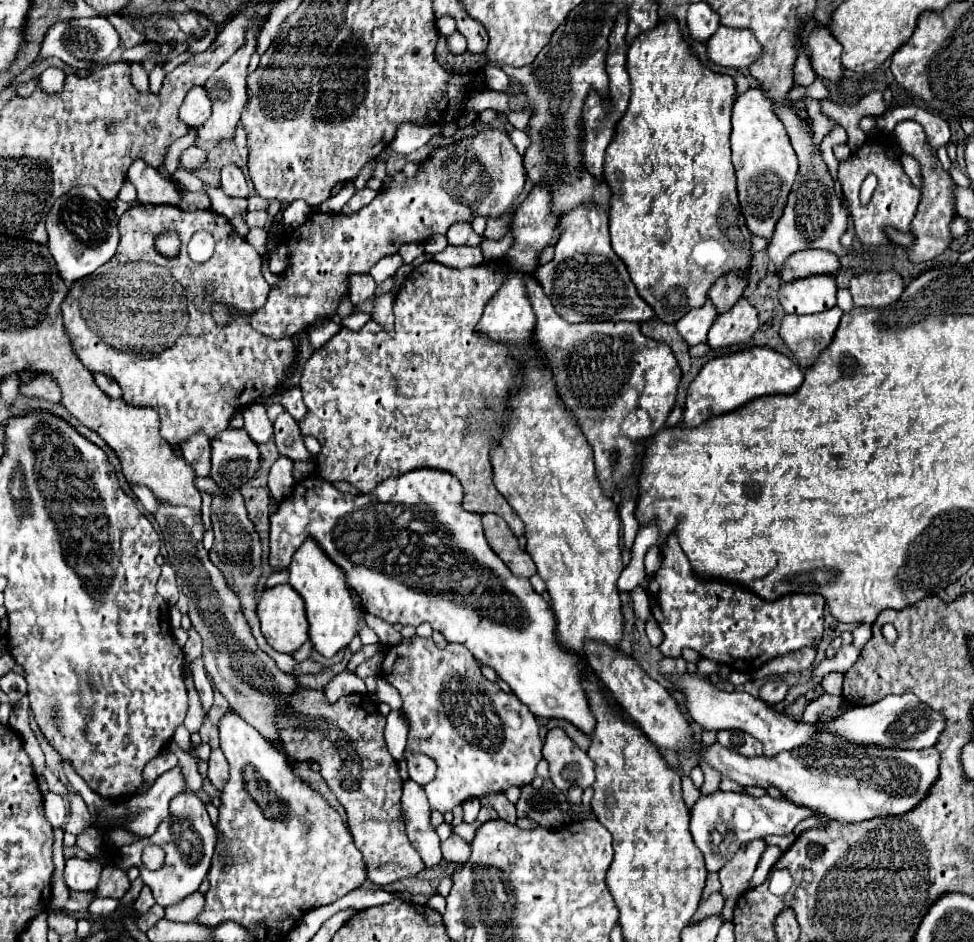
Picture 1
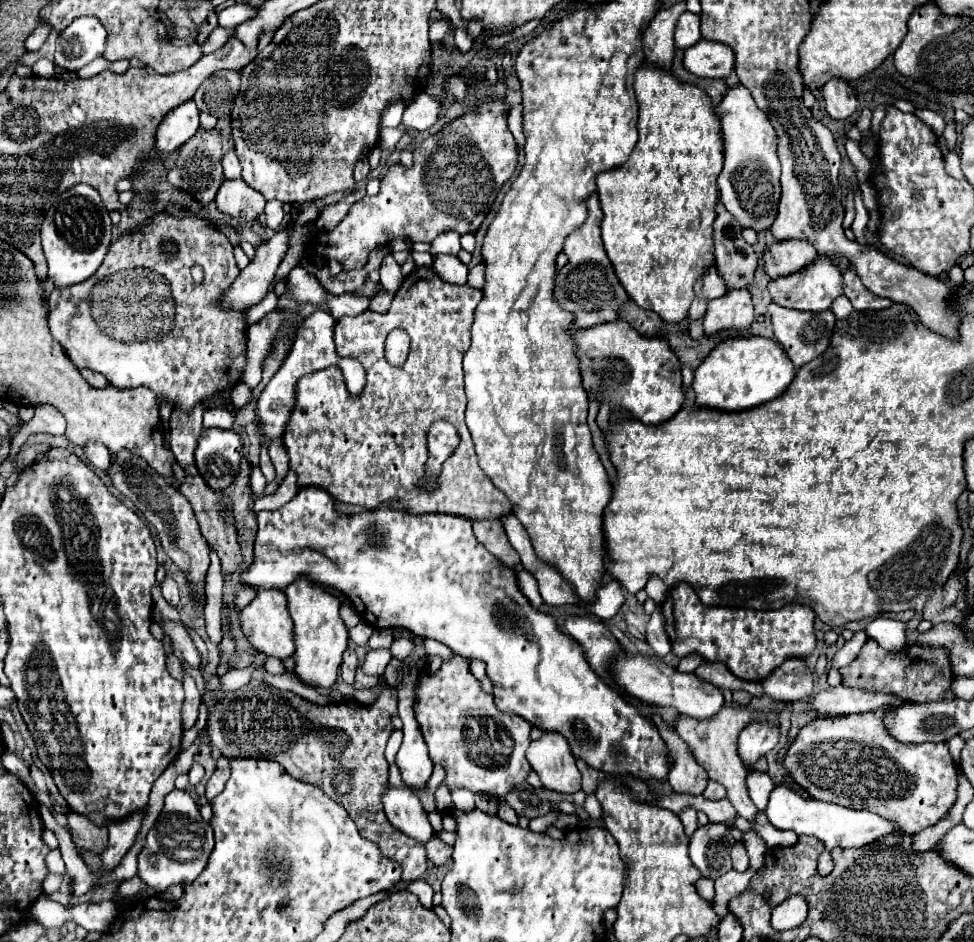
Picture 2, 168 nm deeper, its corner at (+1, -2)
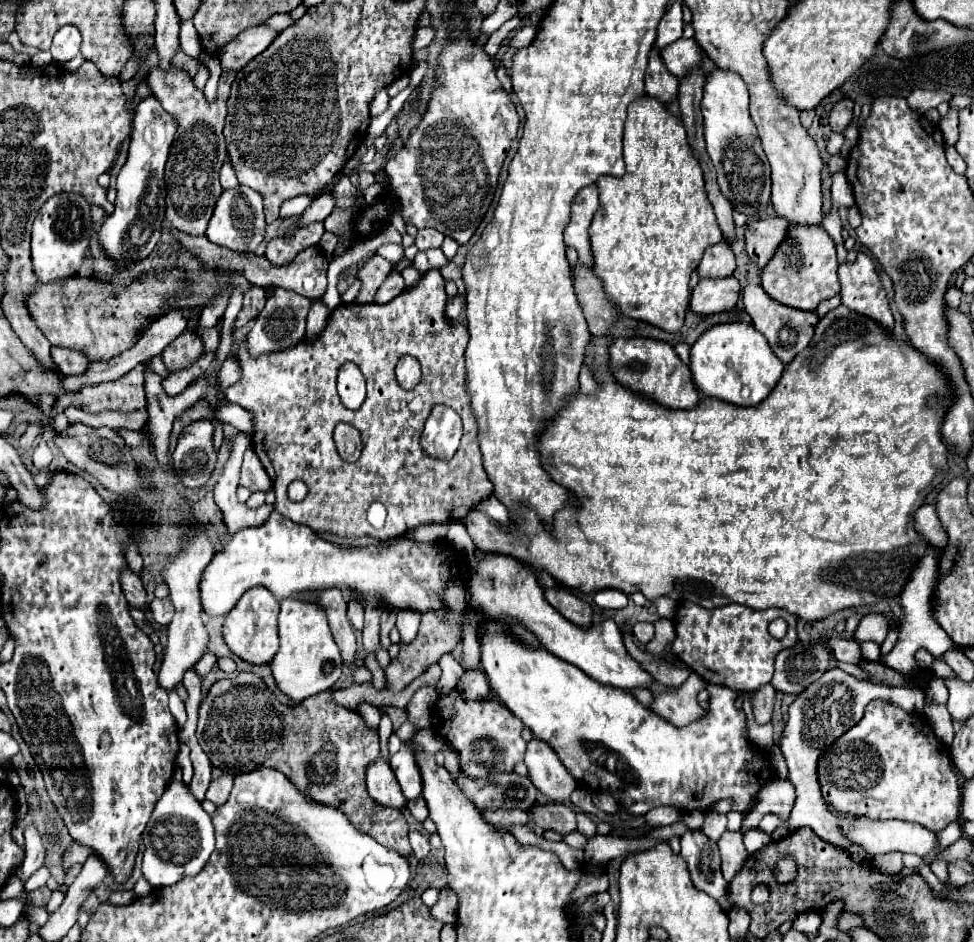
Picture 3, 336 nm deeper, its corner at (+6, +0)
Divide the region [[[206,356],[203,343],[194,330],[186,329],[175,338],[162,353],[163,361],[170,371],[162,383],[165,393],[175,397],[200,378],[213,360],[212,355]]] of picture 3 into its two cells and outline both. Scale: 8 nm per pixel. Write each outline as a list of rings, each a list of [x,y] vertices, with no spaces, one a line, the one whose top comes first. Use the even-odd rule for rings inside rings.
[[[187,329],[171,342],[162,353],[165,365],[170,373],[191,366],[201,353],[205,353],[203,343],[195,331]]]
[[[201,353],[201,356],[191,363],[191,366],[172,372],[169,376],[164,377],[162,385],[165,393],[175,397],[181,394],[191,382],[200,378],[213,360],[212,355],[209,355],[208,358],[206,356],[205,353]]]

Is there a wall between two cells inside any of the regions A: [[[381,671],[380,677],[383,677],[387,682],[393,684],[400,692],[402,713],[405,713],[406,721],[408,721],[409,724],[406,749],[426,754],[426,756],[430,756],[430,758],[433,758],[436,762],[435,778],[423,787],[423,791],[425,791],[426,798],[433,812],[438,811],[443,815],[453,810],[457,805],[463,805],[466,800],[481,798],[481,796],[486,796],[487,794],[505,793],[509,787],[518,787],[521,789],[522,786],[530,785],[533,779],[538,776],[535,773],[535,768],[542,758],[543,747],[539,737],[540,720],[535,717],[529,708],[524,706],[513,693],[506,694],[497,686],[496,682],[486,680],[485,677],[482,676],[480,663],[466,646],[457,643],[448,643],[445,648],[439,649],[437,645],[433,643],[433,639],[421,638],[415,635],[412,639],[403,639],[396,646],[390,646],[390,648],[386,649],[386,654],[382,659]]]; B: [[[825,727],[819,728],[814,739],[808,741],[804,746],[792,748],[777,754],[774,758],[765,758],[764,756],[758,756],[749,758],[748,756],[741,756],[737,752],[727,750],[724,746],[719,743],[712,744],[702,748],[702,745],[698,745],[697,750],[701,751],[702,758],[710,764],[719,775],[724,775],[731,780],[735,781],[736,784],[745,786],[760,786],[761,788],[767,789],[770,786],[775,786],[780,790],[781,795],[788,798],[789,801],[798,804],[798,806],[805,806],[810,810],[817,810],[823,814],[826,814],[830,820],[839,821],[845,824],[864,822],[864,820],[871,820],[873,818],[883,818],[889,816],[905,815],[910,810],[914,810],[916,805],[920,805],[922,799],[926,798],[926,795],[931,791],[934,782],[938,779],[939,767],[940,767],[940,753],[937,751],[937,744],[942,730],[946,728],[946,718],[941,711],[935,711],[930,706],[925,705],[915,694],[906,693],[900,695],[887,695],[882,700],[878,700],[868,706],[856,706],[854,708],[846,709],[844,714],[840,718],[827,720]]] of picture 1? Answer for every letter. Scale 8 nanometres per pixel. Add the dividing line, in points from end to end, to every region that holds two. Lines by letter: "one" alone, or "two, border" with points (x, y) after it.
A: one
B: two, border (824, 727), (855, 744), (876, 744), (910, 749), (934, 746)

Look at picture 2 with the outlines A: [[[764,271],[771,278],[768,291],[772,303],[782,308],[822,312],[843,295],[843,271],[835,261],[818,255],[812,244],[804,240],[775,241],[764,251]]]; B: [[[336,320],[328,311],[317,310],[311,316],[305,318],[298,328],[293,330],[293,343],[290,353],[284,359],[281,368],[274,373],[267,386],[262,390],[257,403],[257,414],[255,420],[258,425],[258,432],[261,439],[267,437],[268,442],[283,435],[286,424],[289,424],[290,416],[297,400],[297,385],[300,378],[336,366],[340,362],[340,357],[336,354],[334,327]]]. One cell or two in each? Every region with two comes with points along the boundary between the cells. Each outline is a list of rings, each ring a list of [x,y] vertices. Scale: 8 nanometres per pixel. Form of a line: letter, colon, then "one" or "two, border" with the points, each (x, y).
A: two, border (818, 255), (816, 259), (802, 269), (771, 280)
B: one

